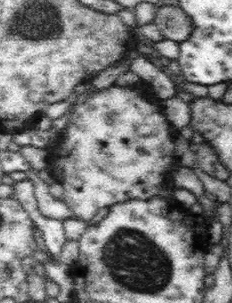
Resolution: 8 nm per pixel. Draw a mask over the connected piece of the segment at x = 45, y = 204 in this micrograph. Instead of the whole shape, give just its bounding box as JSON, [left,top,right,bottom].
[26,167,75,221]

